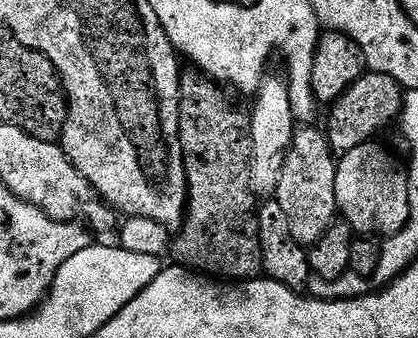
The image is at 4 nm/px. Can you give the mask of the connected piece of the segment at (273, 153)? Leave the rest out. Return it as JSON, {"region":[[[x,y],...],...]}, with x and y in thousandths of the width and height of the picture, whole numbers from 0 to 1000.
{"region":[[[675,231],[632,234],[620,275],[608,293],[610,314],[598,334],[600,399],[605,402],[605,556],[612,583],[648,586],[667,562],[679,491],[687,482],[689,441],[711,382],[711,352],[699,328],[694,251]]]}

